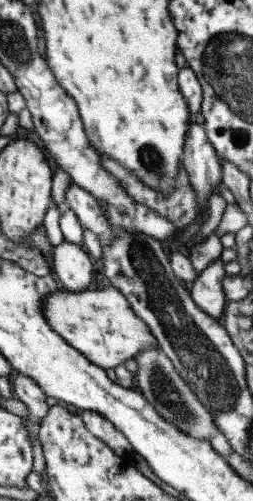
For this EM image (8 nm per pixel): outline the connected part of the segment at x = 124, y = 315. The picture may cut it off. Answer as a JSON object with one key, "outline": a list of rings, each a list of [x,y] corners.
{"outline":[[[106,286],[100,290],[68,292],[56,290],[43,297],[43,312],[48,323],[70,343],[79,349],[95,365],[112,369],[124,364],[146,348],[160,348],[159,341],[149,325],[136,315],[128,298],[118,286]]]}

